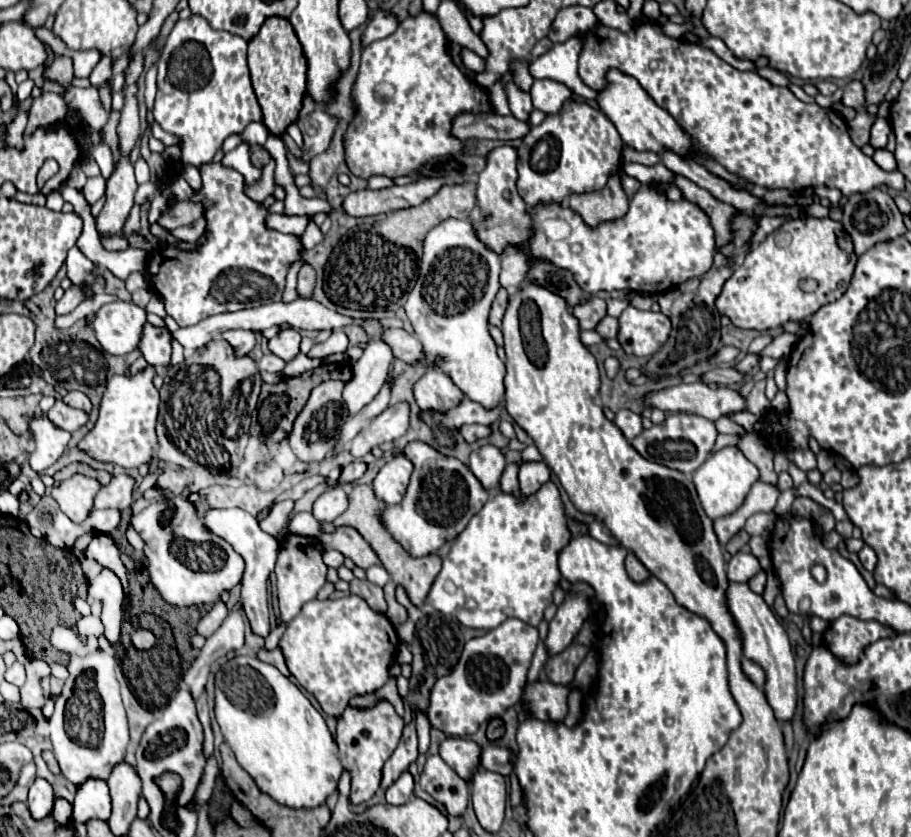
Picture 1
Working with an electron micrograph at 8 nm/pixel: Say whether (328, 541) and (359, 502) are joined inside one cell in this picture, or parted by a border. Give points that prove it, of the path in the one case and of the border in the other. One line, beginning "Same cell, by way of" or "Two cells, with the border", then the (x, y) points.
Two cells, with the border (321, 533), (334, 532), (338, 526), (343, 525), (356, 528), (364, 537), (364, 540), (370, 544), (375, 555), (378, 555), (380, 564)

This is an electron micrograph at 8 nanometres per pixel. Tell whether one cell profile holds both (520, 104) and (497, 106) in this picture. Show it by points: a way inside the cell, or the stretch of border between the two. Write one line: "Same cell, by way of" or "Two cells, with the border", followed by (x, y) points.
Two cells, with the border (511, 114), (508, 106), (508, 99), (506, 98), (506, 93), (505, 91), (503, 91), (503, 85), (507, 81), (513, 81)

